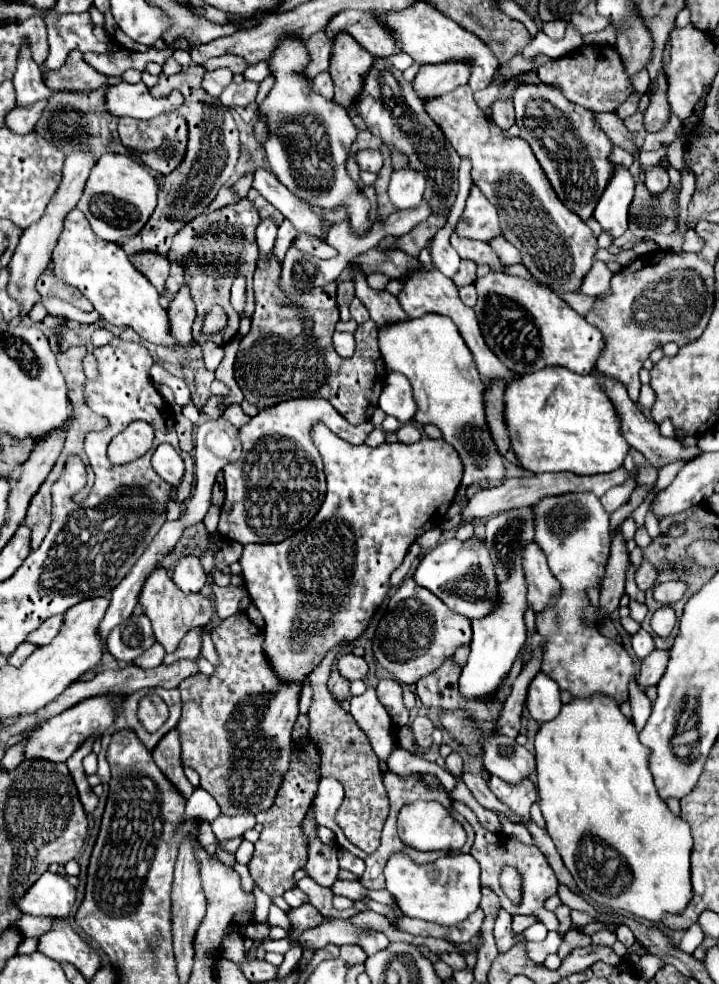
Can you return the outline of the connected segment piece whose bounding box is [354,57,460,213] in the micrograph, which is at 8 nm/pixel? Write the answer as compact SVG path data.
M374 57L372 69L368 69L368 73L364 75L364 85L354 107L362 115L372 135L404 151L410 159L410 167L426 177L428 187L424 191L424 199L430 203L432 211L448 211L458 193L460 157L452 149L452 145L448 145L446 137L440 133L440 127L428 117L412 85L402 77L402 71L398 71L386 57Z

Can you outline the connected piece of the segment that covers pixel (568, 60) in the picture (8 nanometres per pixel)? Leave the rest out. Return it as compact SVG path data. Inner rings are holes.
M582 45L556 61L544 63L538 69L538 77L544 83L558 85L572 103L578 103L596 113L614 111L634 91L628 75L624 73L624 63L612 45Z

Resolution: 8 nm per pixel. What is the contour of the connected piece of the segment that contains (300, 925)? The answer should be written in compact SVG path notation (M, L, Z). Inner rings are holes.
M302 905L302 907L298 907L298 909L292 909L290 913L288 913L288 917L292 919L292 923L294 923L294 935L298 935L298 933L302 933L306 927L314 927L314 925L320 925L322 923L322 915L320 915L320 911L314 907L314 905Z

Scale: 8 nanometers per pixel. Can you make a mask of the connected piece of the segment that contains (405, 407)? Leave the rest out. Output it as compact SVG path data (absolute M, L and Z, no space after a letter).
M402 373L388 375L378 405L386 415L396 417L400 423L408 423L414 417L416 403L412 397L412 387Z

